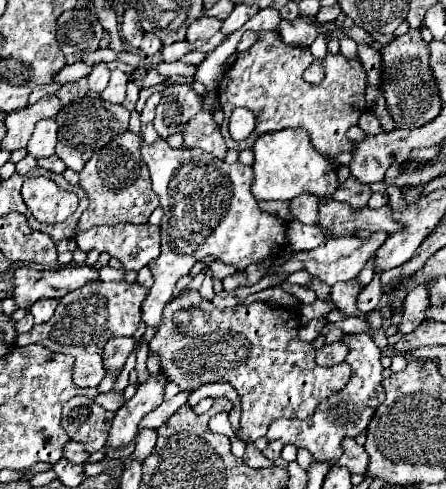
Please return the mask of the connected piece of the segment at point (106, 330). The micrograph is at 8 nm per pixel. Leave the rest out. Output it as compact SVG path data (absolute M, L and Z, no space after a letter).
M92 281L72 293L66 293L60 299L52 319L42 325L34 325L32 331L16 339L16 345L22 347L30 343L40 343L56 353L74 355L74 383L78 387L98 387L98 383L104 379L104 363L100 355L104 341L116 335L134 335L140 325L140 305L146 295L148 289L138 283Z

